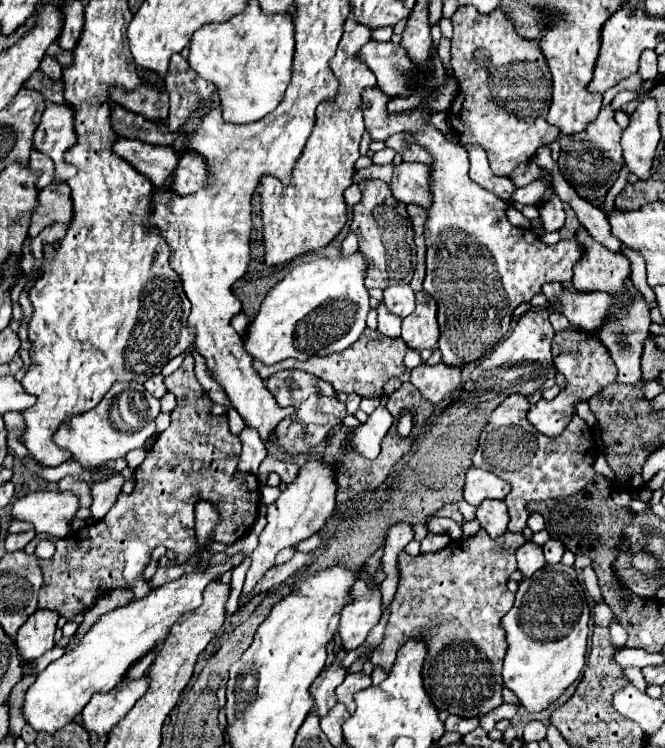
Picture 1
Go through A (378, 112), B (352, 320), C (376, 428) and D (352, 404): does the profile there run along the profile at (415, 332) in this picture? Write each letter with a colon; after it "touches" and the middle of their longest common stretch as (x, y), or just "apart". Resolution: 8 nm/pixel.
A: touches (436, 313)
B: apart
C: apart
D: apart

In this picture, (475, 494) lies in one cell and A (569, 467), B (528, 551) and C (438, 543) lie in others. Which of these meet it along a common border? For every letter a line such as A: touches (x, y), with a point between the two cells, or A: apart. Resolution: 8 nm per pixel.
A: touches (496, 475)
B: apart
C: apart

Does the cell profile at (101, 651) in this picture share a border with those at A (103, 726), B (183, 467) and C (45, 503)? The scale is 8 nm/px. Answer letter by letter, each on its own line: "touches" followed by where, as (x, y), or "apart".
A: touches (98, 694)
B: touches (145, 596)
C: apart

